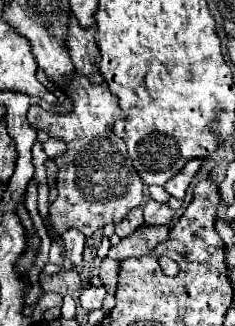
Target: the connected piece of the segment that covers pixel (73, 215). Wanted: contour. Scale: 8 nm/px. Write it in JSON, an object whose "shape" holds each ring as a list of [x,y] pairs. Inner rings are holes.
{"shape":[[[75,73],[73,81],[67,85],[67,93],[73,99],[75,109],[67,115],[57,115],[45,109],[29,109],[27,113],[27,121],[33,123],[35,129],[45,129],[51,137],[63,139],[67,143],[67,153],[59,155],[55,159],[57,167],[59,167],[59,175],[57,175],[57,199],[49,205],[49,217],[51,223],[55,227],[57,233],[65,233],[67,229],[77,229],[83,235],[93,235],[97,229],[103,229],[105,223],[119,223],[133,207],[141,205],[143,199],[143,181],[137,173],[137,169],[131,163],[131,157],[127,153],[125,141],[113,135],[113,123],[117,119],[123,119],[125,113],[119,107],[117,97],[109,91],[109,87],[103,85],[95,85],[91,81],[87,81],[83,75]]]}

